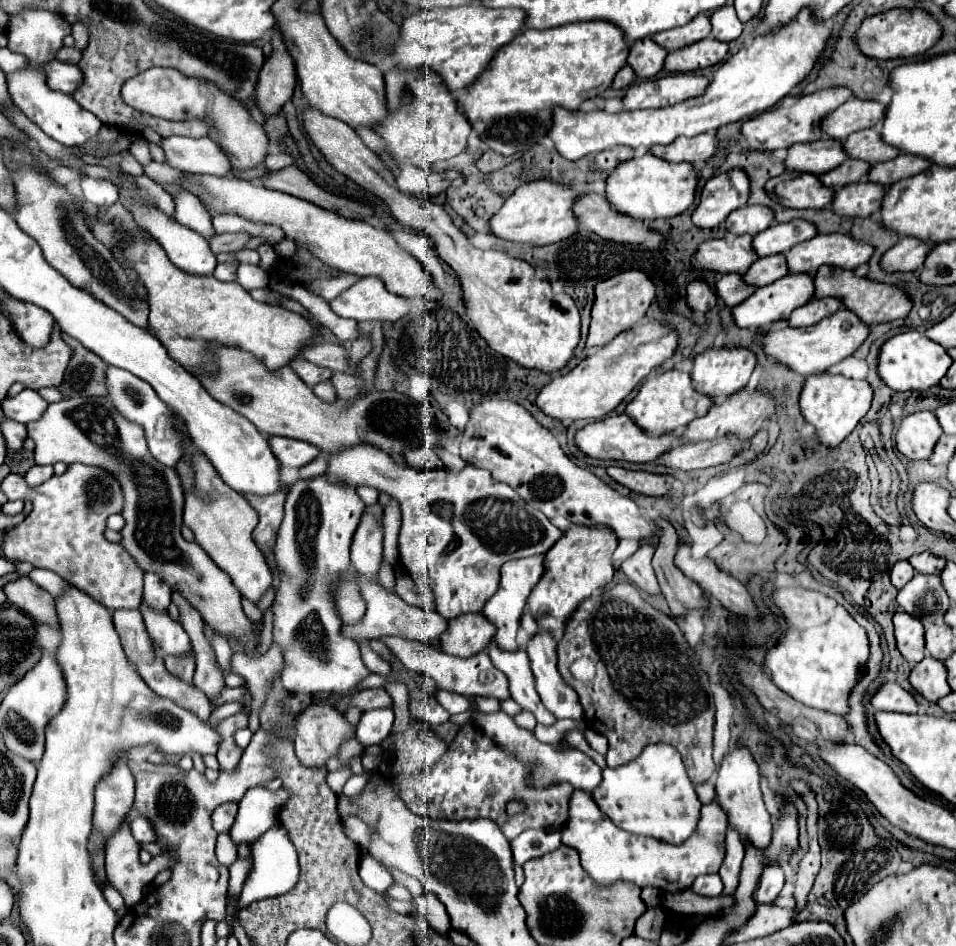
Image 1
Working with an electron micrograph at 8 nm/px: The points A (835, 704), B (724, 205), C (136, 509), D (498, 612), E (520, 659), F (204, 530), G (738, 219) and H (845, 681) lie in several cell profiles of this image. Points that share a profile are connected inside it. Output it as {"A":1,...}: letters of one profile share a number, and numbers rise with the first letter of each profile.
{"A":1,"B":2,"C":3,"D":4,"E":5,"F":6,"G":7,"H":1}

